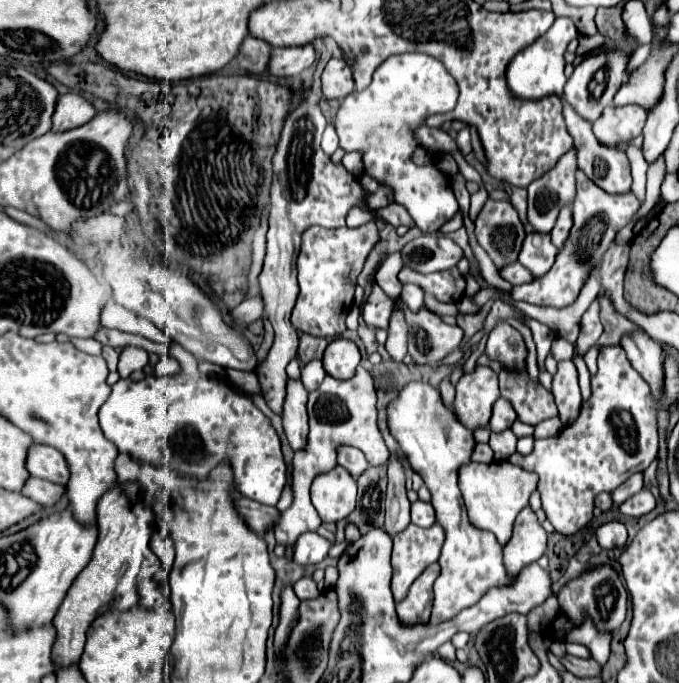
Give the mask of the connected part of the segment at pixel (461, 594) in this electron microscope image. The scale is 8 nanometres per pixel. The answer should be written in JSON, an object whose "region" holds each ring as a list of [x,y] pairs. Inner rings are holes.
{"region":[[[408,383],[388,407],[388,425],[398,439],[408,463],[422,475],[424,485],[432,493],[436,521],[444,527],[446,539],[440,555],[442,573],[434,583],[434,605],[430,621],[448,621],[462,609],[472,607],[490,587],[512,581],[502,565],[502,545],[490,531],[470,525],[466,505],[458,489],[458,469],[470,461],[474,447],[472,431],[458,423],[452,409],[442,405],[440,393],[426,383]]]}

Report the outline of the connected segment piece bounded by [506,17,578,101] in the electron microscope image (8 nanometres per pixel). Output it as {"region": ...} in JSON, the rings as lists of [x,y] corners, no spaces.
{"region":[[[566,17],[556,18],[554,25],[546,31],[544,37],[538,37],[532,45],[524,47],[508,65],[506,81],[512,95],[520,99],[542,99],[548,95],[562,95],[566,85],[564,77],[564,53],[572,39],[578,37],[578,30],[573,22]]]}

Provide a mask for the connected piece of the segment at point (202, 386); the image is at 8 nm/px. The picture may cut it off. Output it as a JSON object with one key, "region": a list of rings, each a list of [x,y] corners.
{"region":[[[182,347],[180,351],[182,371],[178,375],[150,375],[144,381],[120,379],[112,385],[112,393],[100,409],[104,435],[120,453],[168,465],[182,475],[206,477],[228,457],[234,467],[236,489],[258,503],[276,505],[286,483],[286,465],[270,419],[248,397],[234,395],[228,381],[202,375],[194,357]]]}

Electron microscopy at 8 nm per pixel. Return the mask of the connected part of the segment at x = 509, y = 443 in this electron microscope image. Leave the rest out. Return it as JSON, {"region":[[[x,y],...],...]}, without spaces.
{"region":[[[506,429],[502,433],[492,433],[490,435],[490,447],[494,451],[494,459],[502,461],[502,459],[510,457],[510,453],[516,451],[516,441],[518,439],[510,429]]]}

